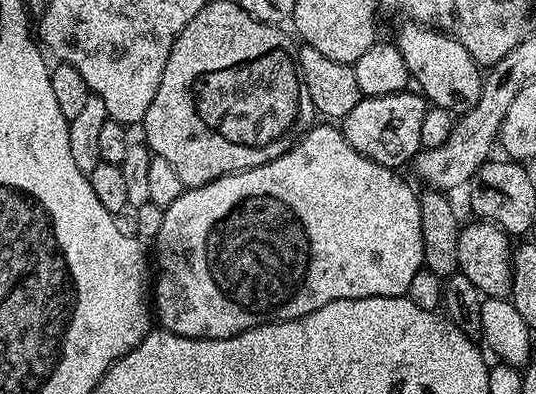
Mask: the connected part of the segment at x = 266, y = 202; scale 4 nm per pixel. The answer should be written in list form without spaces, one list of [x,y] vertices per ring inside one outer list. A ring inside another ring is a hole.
[[[323,124],[327,126],[312,125],[311,129],[291,147],[287,153],[283,154],[277,160],[273,160],[269,164],[261,164],[254,166],[252,170],[239,170],[236,174],[226,174],[217,180],[213,180],[204,186],[192,186],[184,189],[181,196],[177,196],[177,200],[173,200],[173,204],[165,207],[163,219],[161,220],[161,232],[153,240],[155,246],[155,254],[153,250],[153,258],[159,261],[159,279],[153,282],[153,310],[157,315],[157,322],[162,329],[167,330],[171,334],[177,336],[185,336],[186,338],[232,338],[241,332],[245,332],[249,328],[257,328],[263,326],[267,322],[284,322],[285,320],[293,320],[305,316],[309,312],[313,312],[317,308],[321,308],[325,304],[329,304],[334,298],[401,298],[404,297],[412,282],[413,276],[417,276],[419,270],[424,269],[423,264],[423,241],[421,240],[421,208],[419,207],[419,194],[411,191],[411,186],[403,178],[398,178],[396,171],[390,166],[382,166],[373,160],[363,158],[353,149],[345,140],[342,129],[335,124]]]

